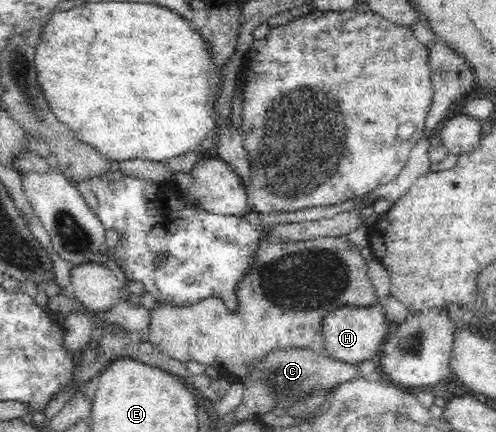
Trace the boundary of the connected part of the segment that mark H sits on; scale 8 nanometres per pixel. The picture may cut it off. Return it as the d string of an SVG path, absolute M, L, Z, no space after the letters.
M379 302L369 307L343 306L329 312L322 322L324 352L335 360L359 364L365 359L371 359L377 353L377 349L382 347L383 340L389 335L390 324Z

